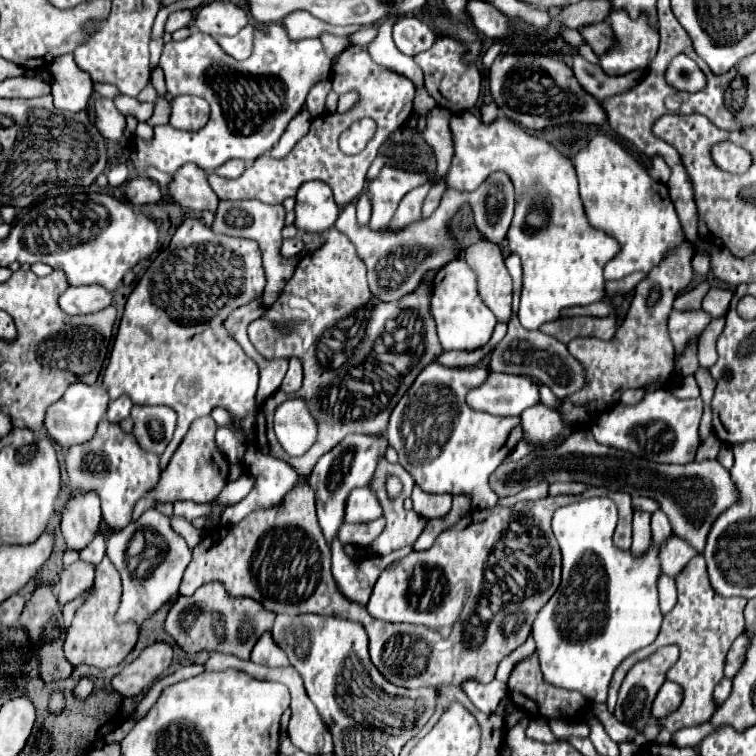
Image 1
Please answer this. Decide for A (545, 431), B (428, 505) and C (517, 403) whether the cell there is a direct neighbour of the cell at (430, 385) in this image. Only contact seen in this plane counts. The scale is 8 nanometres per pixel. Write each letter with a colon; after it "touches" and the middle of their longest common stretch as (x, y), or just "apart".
A: touches (521, 427)
B: touches (432, 493)
C: touches (480, 410)

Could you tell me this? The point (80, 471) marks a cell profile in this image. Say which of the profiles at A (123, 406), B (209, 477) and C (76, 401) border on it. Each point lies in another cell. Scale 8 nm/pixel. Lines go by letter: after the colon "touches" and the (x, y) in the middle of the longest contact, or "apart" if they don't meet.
A: touches (110, 420)
B: touches (144, 494)
C: touches (89, 439)

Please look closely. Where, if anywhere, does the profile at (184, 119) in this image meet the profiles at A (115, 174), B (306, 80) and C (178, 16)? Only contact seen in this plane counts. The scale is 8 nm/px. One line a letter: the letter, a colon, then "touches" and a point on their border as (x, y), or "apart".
A: apart
B: touches (207, 117)
C: apart

